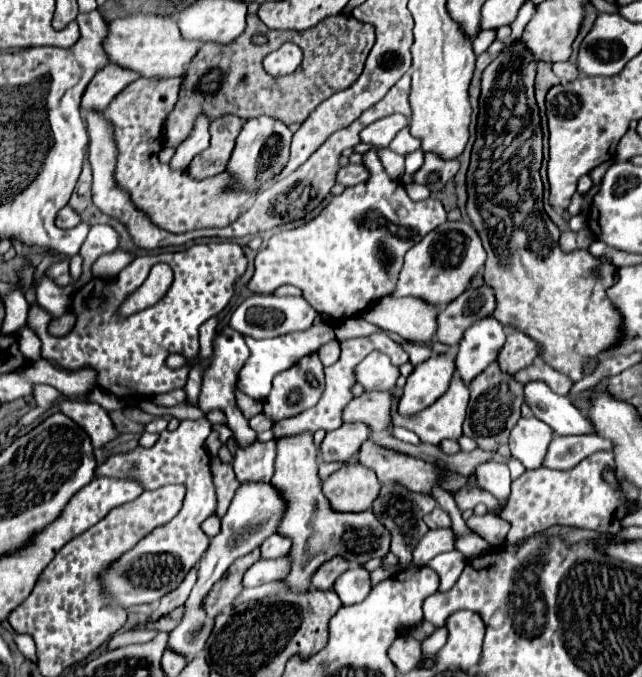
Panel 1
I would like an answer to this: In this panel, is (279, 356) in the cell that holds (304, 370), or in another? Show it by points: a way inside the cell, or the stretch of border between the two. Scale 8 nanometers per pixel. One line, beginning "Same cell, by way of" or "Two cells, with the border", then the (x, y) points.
Two cells, with the border (263, 401), (266, 401), (266, 398), (268, 398), (273, 379), (277, 376), (277, 373), (291, 368), (306, 354), (318, 351)

